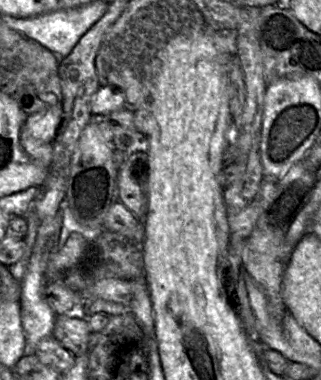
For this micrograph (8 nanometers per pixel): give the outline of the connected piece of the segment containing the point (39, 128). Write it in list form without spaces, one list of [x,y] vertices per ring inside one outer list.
[[[62,102],[40,112],[28,115],[23,125],[24,131],[33,138],[44,142],[53,142],[62,122]]]

